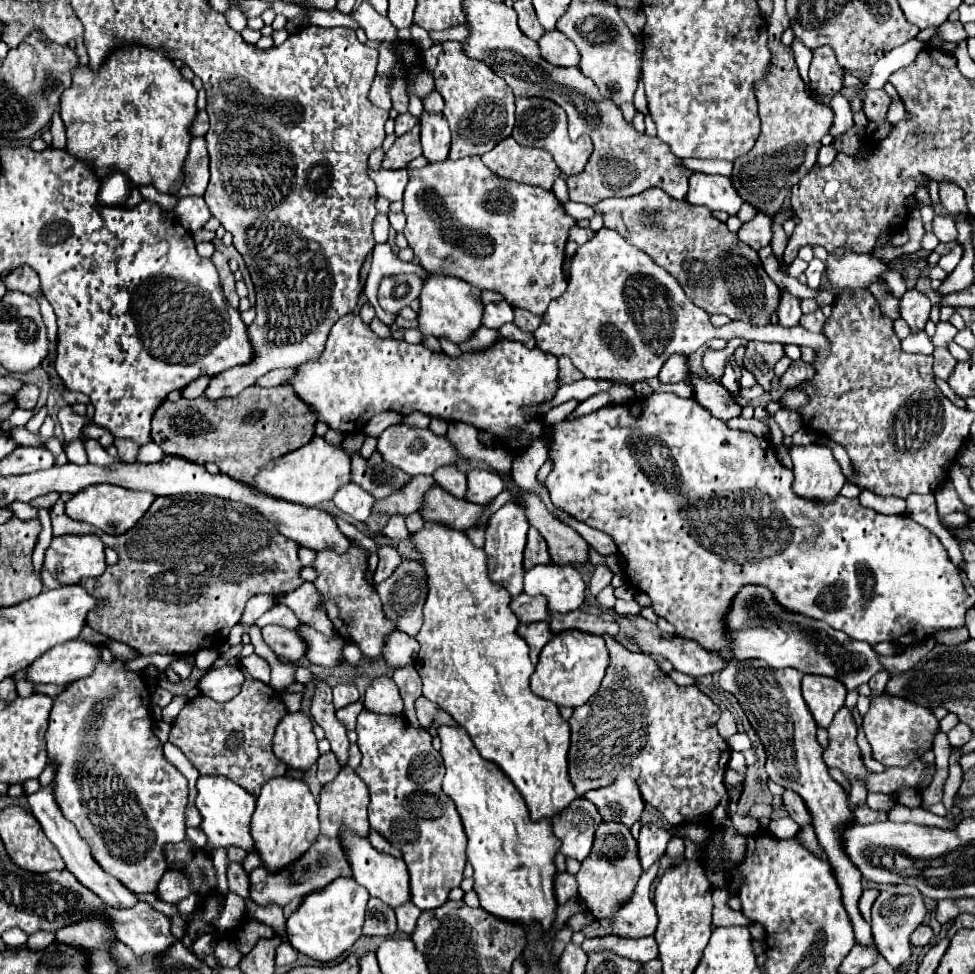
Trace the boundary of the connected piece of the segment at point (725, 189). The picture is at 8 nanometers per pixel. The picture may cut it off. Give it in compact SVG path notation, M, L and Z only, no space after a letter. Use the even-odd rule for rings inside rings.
M691 173L685 199L691 205L705 205L711 211L727 211L729 215L735 215L743 203L729 177L707 173Z

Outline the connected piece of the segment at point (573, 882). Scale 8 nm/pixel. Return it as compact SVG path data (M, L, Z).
M559 873L555 881L555 893L559 905L565 905L571 897L577 895L577 879L571 873Z

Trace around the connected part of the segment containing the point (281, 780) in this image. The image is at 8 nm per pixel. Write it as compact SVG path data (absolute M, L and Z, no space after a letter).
M275 777L263 785L263 791L257 799L257 809L251 817L251 837L255 843L255 851L261 857L263 867L269 873L277 873L305 853L313 841L319 837L319 819L317 819L317 803L309 791L309 787L291 777Z

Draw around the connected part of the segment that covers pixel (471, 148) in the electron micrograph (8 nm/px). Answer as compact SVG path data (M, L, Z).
M445 41L441 45L443 45L443 51L439 53L439 63L437 63L437 69L433 73L433 79L435 79L435 89L445 99L443 115L447 117L447 121L451 125L449 159L461 159L467 155L483 155L483 153L491 151L499 141L503 141L505 137L511 135L511 129L515 123L515 103L513 103L515 95L505 85L505 81L501 77L497 77L485 63L469 59L463 53L463 47L459 41Z

